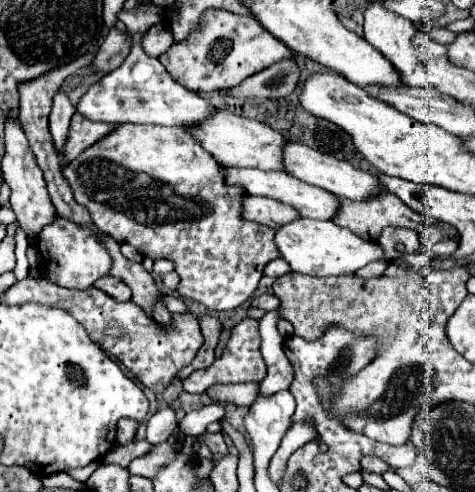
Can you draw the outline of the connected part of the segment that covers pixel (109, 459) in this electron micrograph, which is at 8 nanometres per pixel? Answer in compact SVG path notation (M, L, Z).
M140 439L140 441L132 441L124 447L118 447L114 451L110 451L108 455L104 455L104 463L114 463L114 465L122 465L122 467L128 467L132 459L148 453L152 449L152 445L146 441L146 439Z

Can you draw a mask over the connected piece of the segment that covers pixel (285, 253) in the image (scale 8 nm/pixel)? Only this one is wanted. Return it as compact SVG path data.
M298 217L298 221L290 221L278 227L274 233L274 243L278 245L282 259L288 261L292 271L314 275L314 277L356 273L366 263L384 257L380 245L360 239L352 231L338 227L332 221L320 221L320 219L308 219L308 217Z

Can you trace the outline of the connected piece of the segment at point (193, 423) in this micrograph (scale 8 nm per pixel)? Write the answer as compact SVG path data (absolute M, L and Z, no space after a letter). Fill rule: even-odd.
M220 403L204 405L204 407L196 409L196 411L186 413L186 417L184 417L182 423L180 423L180 431L182 431L184 435L192 435L192 437L202 435L202 433L206 431L206 425L222 419L224 413L226 413L226 409L224 409L224 405L220 405Z

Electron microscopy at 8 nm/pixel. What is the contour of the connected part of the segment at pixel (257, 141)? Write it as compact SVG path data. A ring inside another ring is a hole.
M214 109L202 125L190 125L184 127L186 133L190 133L198 143L214 155L214 159L220 165L236 165L236 167L258 167L264 171L280 171L282 169L282 143L284 135L270 129L268 125L256 121L256 119L246 119L240 117L228 109Z

